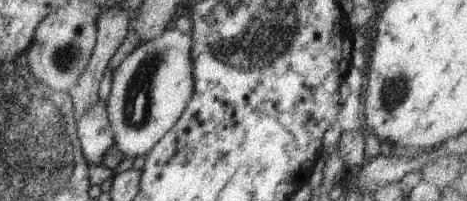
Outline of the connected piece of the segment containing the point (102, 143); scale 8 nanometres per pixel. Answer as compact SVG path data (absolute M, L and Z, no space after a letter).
M98 99L76 123L76 135L85 161L89 166L102 165L106 151L115 147L107 101Z

